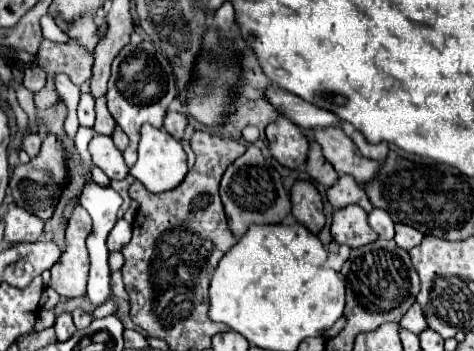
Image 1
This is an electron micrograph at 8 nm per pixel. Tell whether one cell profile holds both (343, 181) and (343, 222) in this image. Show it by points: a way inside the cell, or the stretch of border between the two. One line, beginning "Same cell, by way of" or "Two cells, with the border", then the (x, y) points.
Two cells, with the border (335, 209), (346, 208), (346, 206), (357, 204), (368, 213)

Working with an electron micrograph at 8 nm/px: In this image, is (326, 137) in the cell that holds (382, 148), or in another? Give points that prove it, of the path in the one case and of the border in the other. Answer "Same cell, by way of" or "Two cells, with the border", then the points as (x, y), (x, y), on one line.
Two cells, with the border (350, 137), (354, 144), (356, 144), (357, 149), (366, 158), (381, 163)

